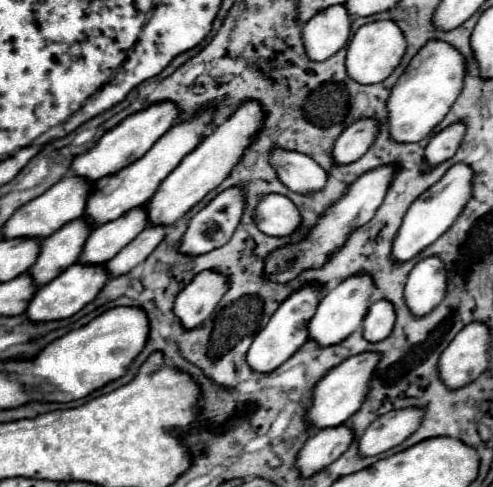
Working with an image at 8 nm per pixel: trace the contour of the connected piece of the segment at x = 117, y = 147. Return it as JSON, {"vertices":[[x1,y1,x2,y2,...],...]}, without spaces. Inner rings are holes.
{"vertices":[[158,102,158,106,150,104,148,108,140,110,138,114,132,114,130,118,122,120,116,128,106,132,92,150,84,152,82,156,76,156,72,162,74,174,84,176,90,182,96,182,98,178,104,178,108,174,114,174,114,172,126,168,134,160,142,158,152,148,152,144,164,132,168,132,170,126,176,124,176,120,178,120,178,110,174,110,174,102]]}

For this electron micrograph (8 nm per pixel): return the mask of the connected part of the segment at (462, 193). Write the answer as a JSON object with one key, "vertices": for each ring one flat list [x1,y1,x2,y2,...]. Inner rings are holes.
{"vertices":[[458,162,442,176,440,182,436,182,430,190,426,190,426,194,418,196,414,200,414,204,408,208,408,212,404,216,404,222,396,234,396,240,392,244,392,256,398,262,406,262,406,260,414,258,422,248,430,246,436,238,440,238,454,224,454,220,460,216,466,202,470,200,472,180,474,180,474,170,468,164]]}

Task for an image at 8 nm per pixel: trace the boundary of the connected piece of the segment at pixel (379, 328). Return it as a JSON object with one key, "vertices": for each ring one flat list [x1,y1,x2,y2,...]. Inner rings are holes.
{"vertices":[[384,298,370,304,368,314,364,318,364,338,370,342,380,342,390,336,390,330,394,328,394,306,386,302]]}

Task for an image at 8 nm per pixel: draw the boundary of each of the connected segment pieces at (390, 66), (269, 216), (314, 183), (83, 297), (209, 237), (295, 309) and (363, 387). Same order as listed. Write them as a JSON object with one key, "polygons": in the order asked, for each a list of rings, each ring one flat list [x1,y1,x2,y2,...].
{"polygons":[[[376,20,364,24,354,34,346,54,346,70,350,78,360,84,376,84,386,80,398,68,402,54,406,54,406,38,402,38,402,30,398,30,398,26,394,26,390,20]],[[268,194,260,200,254,222,264,234,286,238,300,228,302,216,290,198,282,194]],[[274,150,270,164,276,168,278,178,298,194,314,194,326,186,326,170,318,166,310,156,300,152]],[[76,262,70,268,66,268,58,278,54,278,50,284,40,286,36,290,36,294,30,300,30,306,26,310,26,316,34,322,70,318,78,310,82,310,88,302,92,302,98,296,98,292,104,288,106,282,108,282,108,278,106,278,106,270,102,270,102,266,82,266,82,262]],[[232,186,230,190,220,192,196,216,192,216,192,220,188,224,188,230,186,230,184,238,182,238,180,252,198,256,198,254,210,252,210,250,214,250,218,246,224,246,232,238,232,234,234,234,234,230,236,230,236,226,238,226,238,222,242,218,244,202,246,202,246,190,238,190,238,186]],[[314,282,314,286,302,286,300,290,292,292,280,304,280,308,270,318,270,322,256,334,256,338,254,338,254,342,252,342,250,350,248,350,248,364,250,364,252,370,256,370,256,372,272,372,282,362,286,362,308,340,306,324,310,322,310,318,314,316,314,310,318,308,320,294,322,294,322,282]],[[366,352,366,354,356,354,336,368,332,368,314,388,314,402,308,410,308,420,316,430,330,428,344,424,352,414,356,414,362,406,362,398,366,398,366,390,370,390,370,380,374,374,374,366,378,366,380,354]]]}

